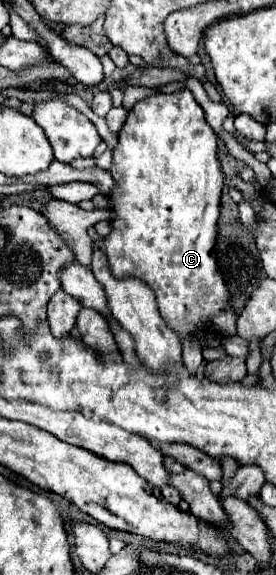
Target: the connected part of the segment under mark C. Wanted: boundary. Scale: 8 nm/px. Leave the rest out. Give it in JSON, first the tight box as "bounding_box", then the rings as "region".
{"bounding_box":[104,89,230,339],"region":[[[188,89],[178,91],[178,93],[158,93],[152,97],[142,99],[140,103],[136,103],[130,111],[128,111],[128,119],[124,123],[124,127],[118,133],[118,145],[112,151],[112,167],[110,173],[116,181],[114,185],[114,193],[108,195],[112,205],[112,231],[106,235],[104,239],[104,253],[108,257],[108,265],[110,271],[114,273],[114,277],[124,279],[124,277],[136,277],[144,283],[150,285],[150,289],[156,295],[156,303],[160,309],[162,319],[166,321],[166,325],[180,337],[180,339],[200,339],[200,337],[218,337],[220,333],[212,327],[212,317],[224,309],[228,309],[230,305],[230,295],[228,295],[228,287],[226,281],[218,269],[218,259],[214,253],[214,245],[216,245],[216,233],[218,233],[218,217],[220,217],[220,197],[222,197],[222,187],[224,187],[224,175],[220,169],[220,161],[218,161],[218,137],[212,131],[212,127],[206,123],[204,111],[202,107],[196,103],[196,99],[192,97],[192,93]]]}

